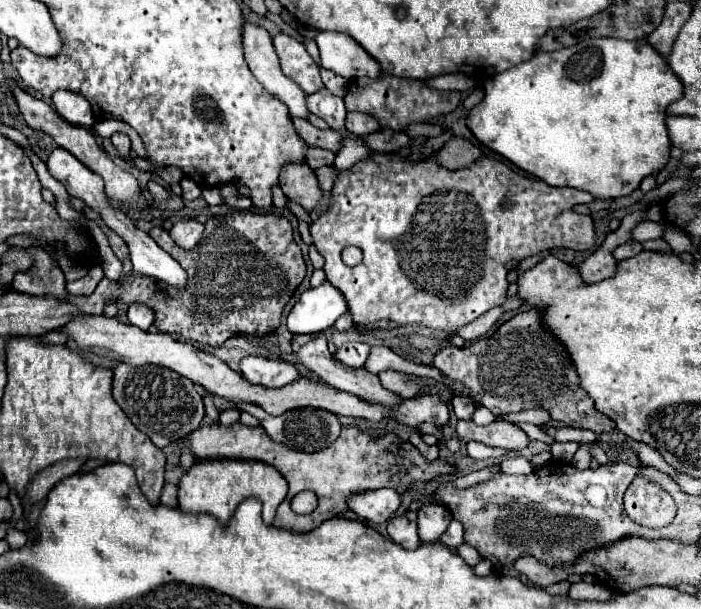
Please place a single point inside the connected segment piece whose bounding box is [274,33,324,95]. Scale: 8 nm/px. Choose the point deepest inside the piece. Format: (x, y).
(296, 64)

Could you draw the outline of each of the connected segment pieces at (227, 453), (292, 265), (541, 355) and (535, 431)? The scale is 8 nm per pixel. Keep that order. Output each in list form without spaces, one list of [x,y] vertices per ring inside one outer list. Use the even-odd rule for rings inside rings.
[[[212,423],[210,427],[200,427],[194,433],[190,433],[184,441],[178,443],[180,449],[186,445],[192,447],[196,459],[258,459],[264,463],[274,465],[286,479],[288,479],[288,495],[280,505],[280,511],[274,517],[276,527],[286,527],[292,531],[312,531],[320,523],[332,519],[334,515],[342,513],[342,499],[346,499],[352,493],[366,491],[366,489],[378,489],[378,487],[392,487],[400,495],[406,493],[412,483],[426,483],[438,477],[438,473],[454,473],[454,465],[436,459],[426,461],[420,451],[410,445],[408,441],[402,441],[396,433],[388,433],[384,437],[372,439],[368,433],[360,431],[356,425],[342,427],[340,437],[326,449],[320,449],[316,453],[300,453],[290,447],[284,447],[282,443],[274,443],[262,427],[246,427],[242,423],[234,425],[220,425]],[[310,489],[318,495],[318,507],[310,515],[296,515],[290,509],[290,501],[296,493]]]
[[[230,211],[226,215],[214,215],[204,223],[204,235],[200,243],[190,251],[180,249],[172,241],[170,233],[164,231],[162,227],[152,227],[150,237],[154,237],[154,241],[180,263],[180,267],[188,273],[188,283],[184,289],[166,287],[166,285],[164,287],[156,285],[154,289],[154,277],[130,271],[122,281],[118,281],[120,299],[126,305],[136,301],[152,307],[156,311],[154,325],[158,327],[158,331],[178,333],[192,341],[212,345],[212,347],[222,345],[226,339],[238,335],[238,331],[244,335],[260,335],[260,337],[274,333],[280,325],[284,305],[290,301],[292,293],[296,291],[296,287],[302,283],[306,275],[306,263],[302,259],[302,251],[298,243],[294,241],[294,231],[290,221],[274,213]]]
[[[536,309],[512,317],[502,323],[494,335],[480,339],[470,347],[442,347],[434,357],[434,367],[470,387],[474,401],[480,401],[494,415],[542,407],[554,421],[564,421],[572,427],[590,429],[594,433],[616,429],[614,421],[596,411],[594,401],[578,385],[578,373],[566,349],[548,331],[544,331]]]
[[[516,423],[515,425],[524,430],[530,439],[540,439],[540,441],[546,441],[546,443],[550,443],[550,445],[554,443],[554,441],[552,441],[552,437],[544,435],[544,433],[542,433],[542,431],[540,431],[540,429],[535,425],[528,423]]]

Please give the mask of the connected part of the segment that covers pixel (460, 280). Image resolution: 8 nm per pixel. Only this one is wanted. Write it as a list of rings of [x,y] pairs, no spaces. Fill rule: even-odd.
[[[374,153],[374,155],[366,157],[366,159],[356,161],[352,167],[348,167],[344,171],[336,171],[336,181],[334,181],[334,187],[332,187],[332,193],[330,193],[330,205],[310,225],[310,233],[312,233],[312,239],[314,239],[314,247],[326,259],[326,265],[324,265],[326,279],[344,295],[344,299],[348,303],[348,311],[354,317],[354,323],[376,323],[378,319],[388,319],[388,321],[394,321],[398,325],[422,323],[422,325],[428,325],[432,329],[456,331],[462,325],[466,325],[466,323],[474,321],[476,317],[480,317],[482,313],[486,313],[488,309],[498,307],[498,305],[502,305],[506,301],[506,289],[508,289],[506,263],[508,261],[524,259],[524,257],[530,257],[532,253],[548,251],[548,247],[564,247],[564,249],[574,249],[574,251],[588,251],[594,245],[592,219],[588,215],[576,213],[574,205],[590,203],[590,201],[594,201],[594,197],[590,193],[586,193],[586,191],[570,189],[570,187],[556,189],[556,187],[546,185],[544,181],[526,179],[526,177],[514,173],[512,169],[508,169],[502,161],[492,159],[488,155],[482,155],[470,167],[446,169],[446,167],[438,165],[438,161],[434,157],[426,157],[426,159],[414,163],[414,161],[408,161],[408,159],[400,157],[398,153]],[[506,199],[510,201],[510,207],[502,207],[502,203]],[[348,245],[356,245],[364,253],[364,259],[356,267],[348,267],[340,257],[342,249],[346,249]]]

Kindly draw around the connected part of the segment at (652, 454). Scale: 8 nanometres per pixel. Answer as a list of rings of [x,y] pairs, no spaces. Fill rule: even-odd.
[[[630,443],[628,445],[630,449],[632,449],[632,453],[640,459],[640,463],[642,465],[650,465],[650,467],[656,467],[658,471],[662,471],[662,473],[670,473],[670,475],[674,475],[676,473],[676,469],[672,467],[672,465],[668,465],[652,447],[648,447],[648,445],[642,445],[642,443]]]

